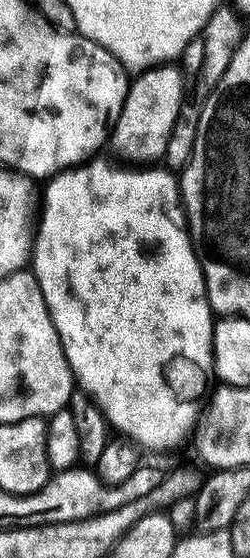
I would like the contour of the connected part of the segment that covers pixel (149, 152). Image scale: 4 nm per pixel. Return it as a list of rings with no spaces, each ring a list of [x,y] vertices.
[[[166,63],[156,69],[136,74],[130,80],[127,99],[119,111],[107,142],[108,148],[113,148],[125,160],[122,162],[157,163],[164,158],[167,139],[175,127],[179,107],[183,103],[184,97],[181,96],[187,93],[187,85],[181,82],[181,73],[177,67],[176,64]]]

